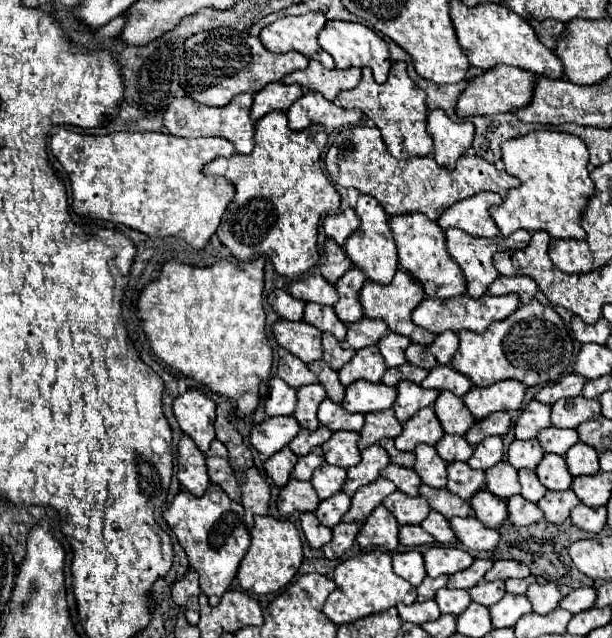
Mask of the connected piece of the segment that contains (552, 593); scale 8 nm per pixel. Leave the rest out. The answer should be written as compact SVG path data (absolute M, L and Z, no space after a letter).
M554 582L548 584L530 584L530 588L526 590L526 598L532 604L532 610L536 614L546 614L552 612L554 608L558 608L558 602L570 592L568 586L560 586Z

